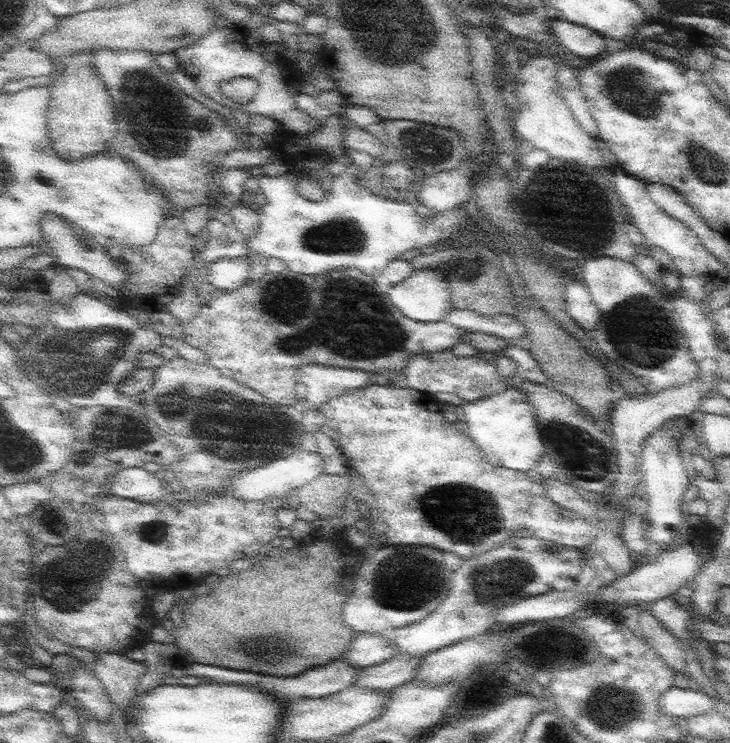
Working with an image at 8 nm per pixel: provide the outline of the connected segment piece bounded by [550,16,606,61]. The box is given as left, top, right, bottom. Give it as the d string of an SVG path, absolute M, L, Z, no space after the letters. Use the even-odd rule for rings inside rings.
M560 16L550 19L550 22L555 39L566 46L576 58L591 61L606 52L605 38L595 30L571 23Z

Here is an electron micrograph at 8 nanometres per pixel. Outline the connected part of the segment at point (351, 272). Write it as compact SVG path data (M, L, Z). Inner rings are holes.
M341 268L337 271L329 272L325 275L302 275L287 270L280 273L266 273L257 280L249 279L249 281L236 290L220 290L219 288L206 286L201 293L202 309L198 316L194 320L190 320L190 324L184 324L180 322L180 327L184 332L185 342L188 342L190 346L203 350L208 356L211 364L218 368L218 371L238 382L238 384L244 384L252 390L257 390L260 394L267 396L268 399L278 402L278 404L284 404L284 406L298 405L296 385L298 385L298 369L306 365L326 365L339 368L355 369L365 371L368 373L376 373L382 371L382 369L390 370L391 372L405 371L410 365L410 360L415 356L424 354L444 351L452 348L454 344L460 344L462 338L466 336L466 331L462 328L457 328L448 322L448 320L440 321L438 323L423 323L416 322L408 318L408 316L402 315L402 312L398 311L398 308L392 304L390 298L388 298L388 290L384 290L381 279L374 279L357 268Z

